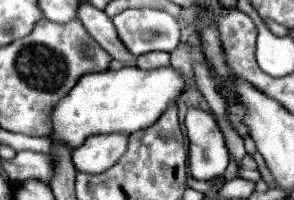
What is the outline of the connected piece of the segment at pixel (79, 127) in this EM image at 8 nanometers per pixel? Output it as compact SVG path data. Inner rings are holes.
M172 66L160 70L122 68L86 74L52 110L52 140L66 142L70 148L80 146L94 134L132 134L152 126L164 110L174 104L188 88L184 74Z

